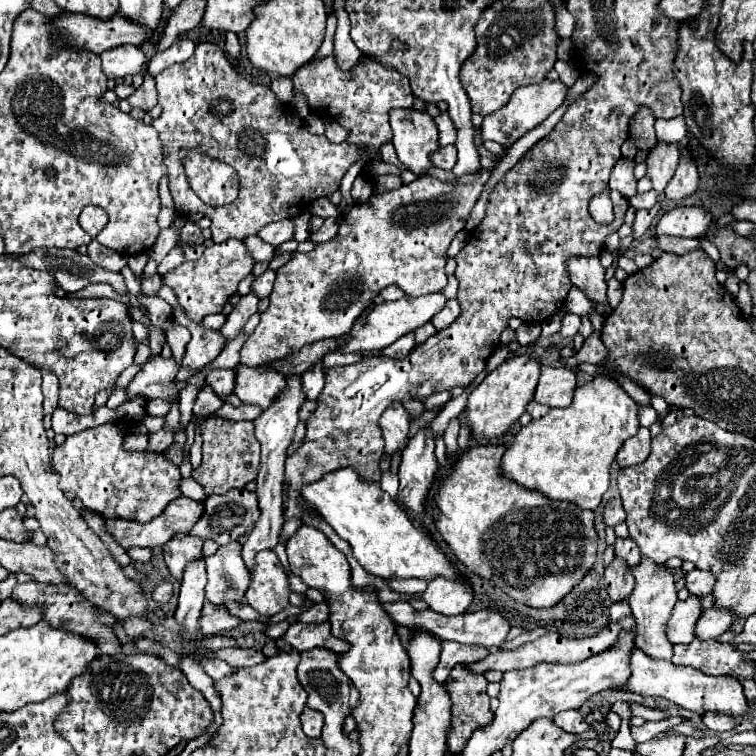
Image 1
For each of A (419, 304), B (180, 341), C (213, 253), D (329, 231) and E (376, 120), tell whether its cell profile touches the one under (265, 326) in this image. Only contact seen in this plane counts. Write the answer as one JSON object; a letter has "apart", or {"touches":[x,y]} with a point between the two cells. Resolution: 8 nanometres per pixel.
{"A":{"touches":[424,294]},"B":"apart","C":"apart","D":{"touches":[334,236]},"E":{"touches":[347,209]}}

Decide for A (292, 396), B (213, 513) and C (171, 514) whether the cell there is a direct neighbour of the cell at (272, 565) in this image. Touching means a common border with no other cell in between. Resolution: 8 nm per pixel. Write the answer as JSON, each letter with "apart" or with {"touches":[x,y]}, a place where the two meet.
{"A":{"touches":[256,556]},"B":"apart","C":"apart"}

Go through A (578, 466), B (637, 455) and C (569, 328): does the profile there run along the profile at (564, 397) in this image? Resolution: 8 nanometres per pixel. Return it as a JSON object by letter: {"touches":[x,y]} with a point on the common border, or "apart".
{"A":{"touches":[568,404]},"B":"apart","C":"apart"}

